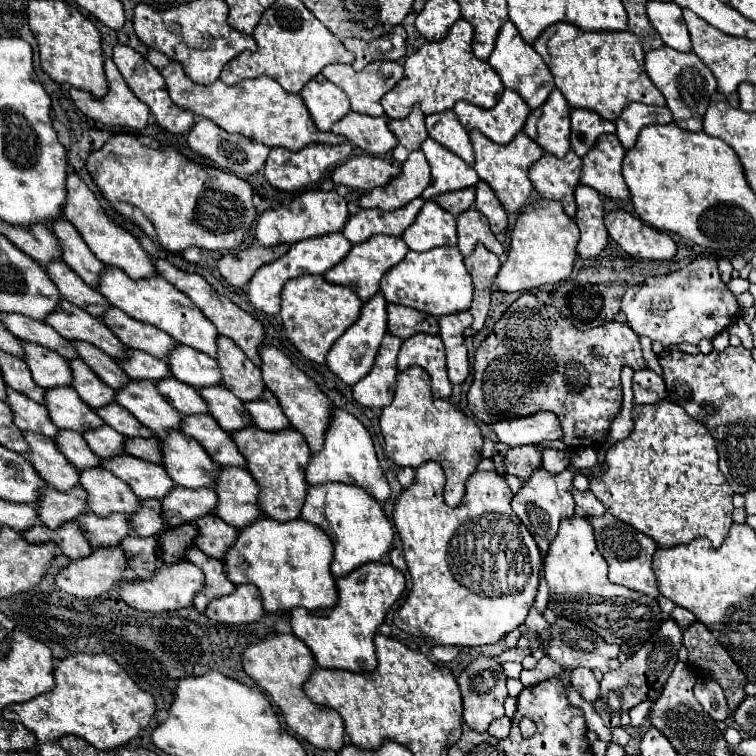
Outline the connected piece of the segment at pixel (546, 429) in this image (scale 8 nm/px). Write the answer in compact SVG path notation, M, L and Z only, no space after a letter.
M539 411L521 419L499 421L493 425L493 429L499 441L509 447L519 447L527 443L537 445L543 441L553 441L563 437L563 429L557 415L549 411Z

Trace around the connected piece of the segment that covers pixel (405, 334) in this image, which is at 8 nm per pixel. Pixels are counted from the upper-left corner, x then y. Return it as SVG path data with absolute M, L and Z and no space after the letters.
M389 303L387 317L389 317L389 333L399 339L409 339L415 333L437 333L439 331L437 319L429 321L429 317L421 315L417 309Z

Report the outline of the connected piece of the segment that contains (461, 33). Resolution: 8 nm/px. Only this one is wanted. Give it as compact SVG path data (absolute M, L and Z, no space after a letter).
M459 19L441 41L425 43L405 61L403 79L383 95L381 105L389 119L403 119L409 115L415 103L421 105L425 115L441 113L453 109L457 101L469 101L477 107L491 109L497 105L501 93L505 91L499 75L487 61L479 61L471 51L473 27L465 19Z

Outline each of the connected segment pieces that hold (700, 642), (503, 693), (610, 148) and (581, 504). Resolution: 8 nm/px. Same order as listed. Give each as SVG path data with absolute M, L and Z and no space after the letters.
M699 621L685 629L683 645L689 651L689 663L703 671L709 671L707 675L719 681L719 685L725 691L729 709L733 711L745 697L743 687L747 683L747 677L733 663L727 649Z
M477 657L457 679L463 697L463 721L475 731L487 731L489 723L503 717L503 701L507 699L507 675L493 657Z
M601 135L593 151L583 157L581 183L607 197L629 199L629 187L621 173L623 157L625 149L615 135Z
M573 487L571 489L574 501L581 510L592 516L602 516L606 509L604 505L590 491L579 491Z

